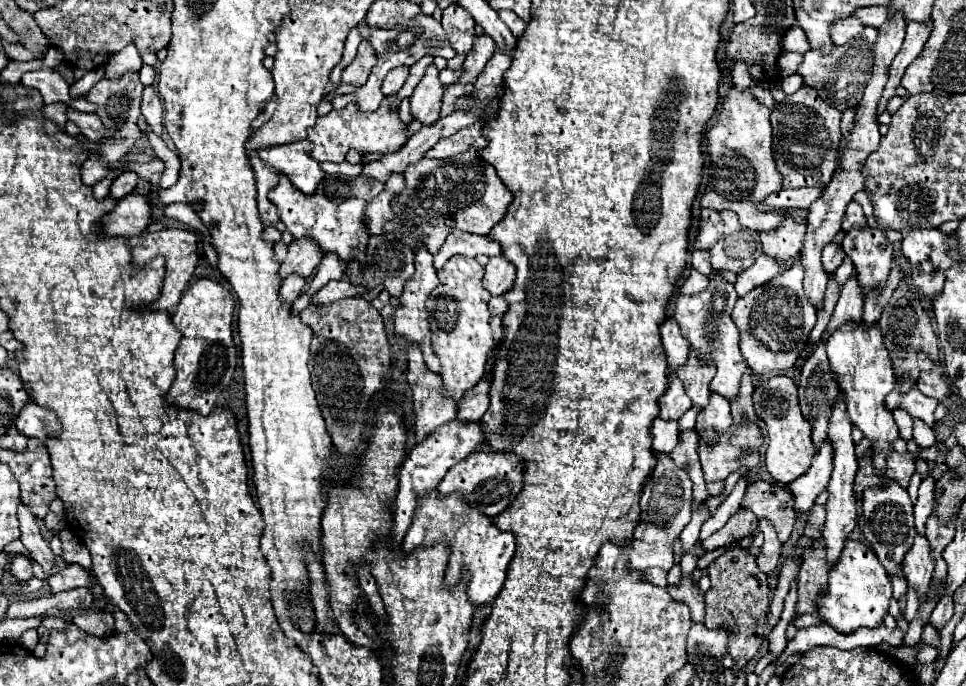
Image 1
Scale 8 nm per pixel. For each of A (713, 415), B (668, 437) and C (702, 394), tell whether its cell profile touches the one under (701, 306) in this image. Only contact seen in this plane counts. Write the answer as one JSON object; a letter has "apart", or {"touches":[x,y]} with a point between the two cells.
{"A":{"touches":[721,395]},"B":"apart","C":{"touches":[706,360]}}

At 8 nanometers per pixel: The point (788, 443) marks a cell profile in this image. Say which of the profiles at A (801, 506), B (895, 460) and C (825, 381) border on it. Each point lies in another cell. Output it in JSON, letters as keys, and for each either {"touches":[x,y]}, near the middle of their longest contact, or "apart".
{"A":{"touches":[808,469]},"B":"apart","C":{"touches":[804,417]}}

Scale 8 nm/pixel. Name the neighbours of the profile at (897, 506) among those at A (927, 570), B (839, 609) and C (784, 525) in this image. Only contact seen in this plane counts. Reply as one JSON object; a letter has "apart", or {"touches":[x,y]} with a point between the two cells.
{"A":{"touches":[907,550]},"B":{"touches":[876,556]},"C":"apart"}

